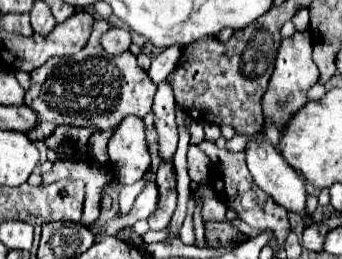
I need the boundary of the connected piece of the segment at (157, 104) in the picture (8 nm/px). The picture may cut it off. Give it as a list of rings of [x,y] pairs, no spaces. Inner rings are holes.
[[[163,80],[157,88],[155,102],[153,102],[153,116],[155,116],[155,130],[159,134],[159,154],[161,158],[173,158],[177,150],[179,130],[175,122],[173,88],[167,80]]]

